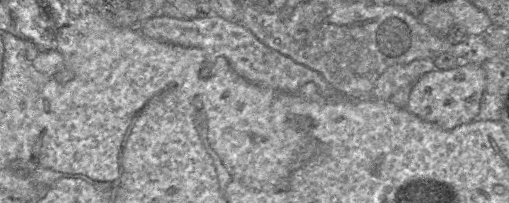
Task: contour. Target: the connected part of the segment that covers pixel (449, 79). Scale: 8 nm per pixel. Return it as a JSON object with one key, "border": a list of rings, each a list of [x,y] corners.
{"border":[[[461,62],[453,69],[435,68],[424,74],[413,86],[405,109],[446,130],[473,121],[479,113],[481,98],[486,91],[486,72],[481,65]]]}

